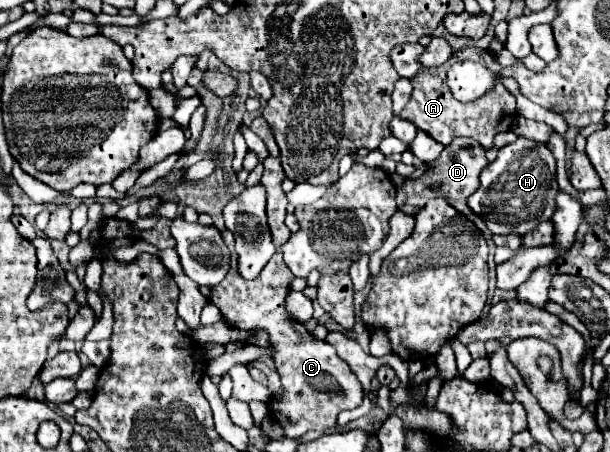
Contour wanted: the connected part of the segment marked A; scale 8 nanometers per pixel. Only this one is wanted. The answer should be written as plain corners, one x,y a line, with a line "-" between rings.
464,48
456,54
452,54
446,64
432,68
432,70
424,70
422,74
412,78
412,86
414,86
412,98
406,104
406,108
400,112
400,116
412,120
418,128
422,128
426,134
430,134
434,140
438,140
444,146
450,144
456,136
470,136
470,138
478,140
480,146
490,148
494,144
494,134
508,130
512,126
512,120
516,118
516,100
504,86
494,86
488,94
484,94
482,98
478,98
474,102
458,102
452,96
450,88
446,86
446,66
452,66
452,64
464,62
464,60
480,62
494,74
500,74
500,70
502,70
502,66
498,62
494,62
494,58
488,50

